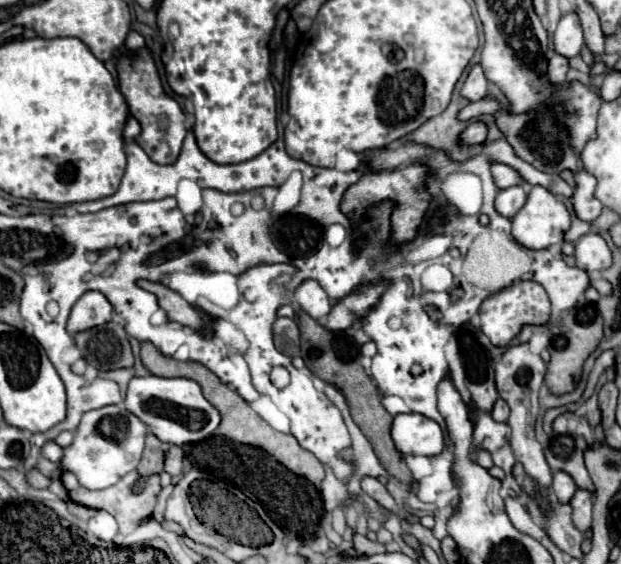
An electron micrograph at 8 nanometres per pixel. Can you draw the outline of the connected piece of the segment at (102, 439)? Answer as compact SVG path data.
M105 405L101 409L89 411L83 415L73 445L63 449L63 461L61 467L75 473L79 483L87 489L105 489L115 485L123 475L137 469L141 461L141 453L145 447L145 437L149 433L149 427L131 411L117 407L117 405Z

